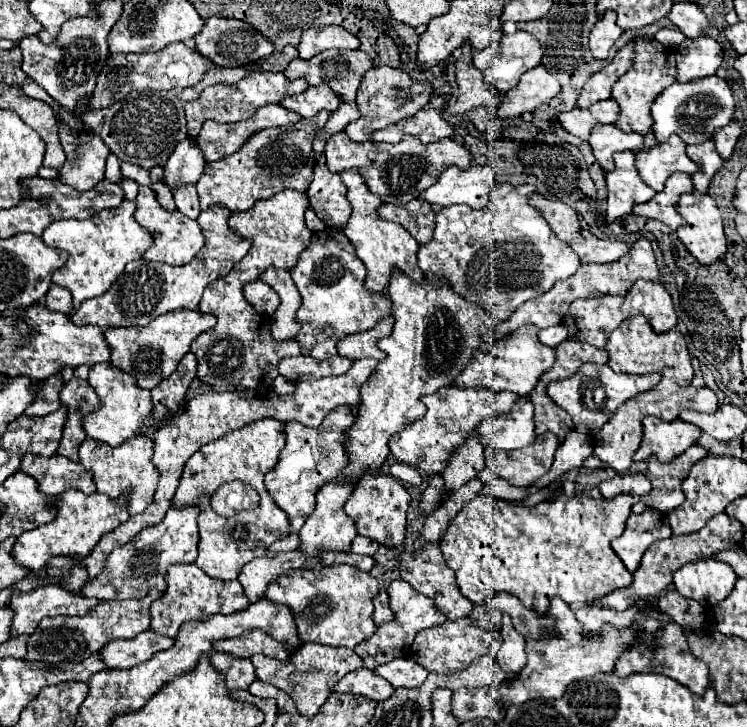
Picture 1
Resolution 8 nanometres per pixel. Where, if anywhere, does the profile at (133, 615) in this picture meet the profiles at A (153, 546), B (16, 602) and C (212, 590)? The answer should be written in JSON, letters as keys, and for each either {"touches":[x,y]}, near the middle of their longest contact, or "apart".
{"A":{"touches":[132,598]},"B":{"touches":[63,615]},"C":{"touches":[149,609]}}

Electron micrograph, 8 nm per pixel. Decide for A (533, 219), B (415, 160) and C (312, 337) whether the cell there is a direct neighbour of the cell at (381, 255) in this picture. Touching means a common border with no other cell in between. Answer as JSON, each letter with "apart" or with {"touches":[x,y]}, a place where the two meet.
{"A":{"touches":[417,262]},"B":{"touches":[364,182]},"C":{"touches":[363,265]}}

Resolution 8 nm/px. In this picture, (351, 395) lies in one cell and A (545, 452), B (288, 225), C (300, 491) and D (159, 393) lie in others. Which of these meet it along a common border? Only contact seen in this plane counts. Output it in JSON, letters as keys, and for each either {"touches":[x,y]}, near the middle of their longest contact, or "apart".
{"A":"apart","B":{"touches":[241,390]},"C":{"touches":[323,418]},"D":{"touches":[175,414]}}

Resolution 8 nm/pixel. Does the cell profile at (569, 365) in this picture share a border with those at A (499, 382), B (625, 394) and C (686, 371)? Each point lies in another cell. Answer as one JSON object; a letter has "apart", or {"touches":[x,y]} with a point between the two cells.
{"A":{"touches":[551,366]},"B":{"touches":[576,371]},"C":{"touches":[608,355]}}

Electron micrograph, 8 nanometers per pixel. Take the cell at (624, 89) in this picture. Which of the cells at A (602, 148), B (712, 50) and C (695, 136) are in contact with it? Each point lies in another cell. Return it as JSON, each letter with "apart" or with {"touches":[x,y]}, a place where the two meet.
{"A":{"touches":[626,131]},"B":{"touches":[675,63]},"C":{"touches":[655,100]}}

